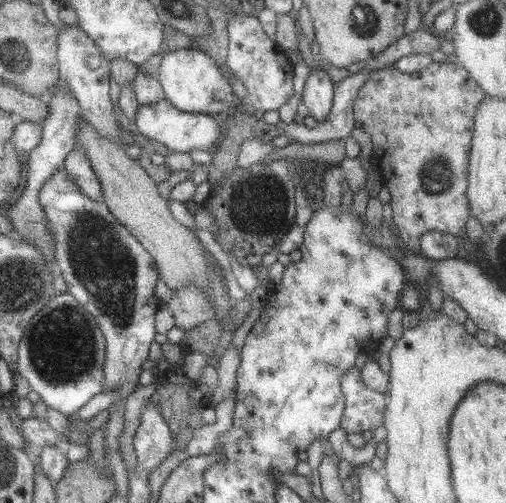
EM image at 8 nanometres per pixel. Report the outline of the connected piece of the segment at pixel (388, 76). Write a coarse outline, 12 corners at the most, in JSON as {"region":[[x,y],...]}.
{"region":[[459,63],[376,70],[354,100],[412,254],[466,233],[476,109]]}

